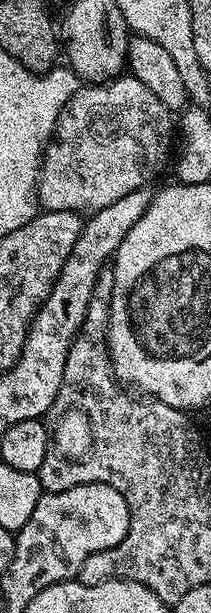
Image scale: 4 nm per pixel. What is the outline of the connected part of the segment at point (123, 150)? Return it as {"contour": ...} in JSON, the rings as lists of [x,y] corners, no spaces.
{"contour":[[[118,76],[111,82],[82,85],[61,109],[57,128],[41,159],[41,171],[37,173],[40,209],[88,216],[115,204],[115,200],[123,200],[127,192],[150,185],[153,173],[164,168],[172,142],[174,145],[174,115],[141,81],[132,76]]]}

